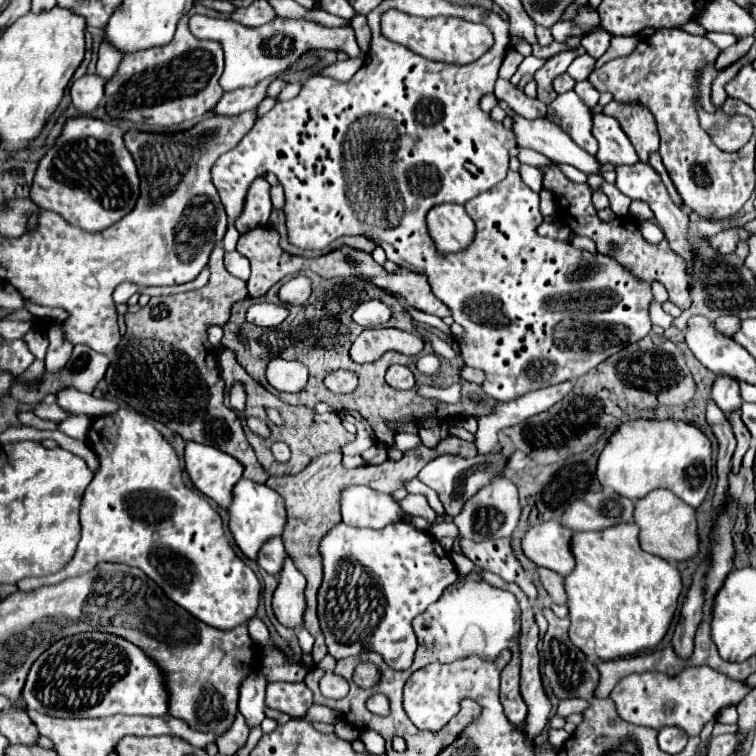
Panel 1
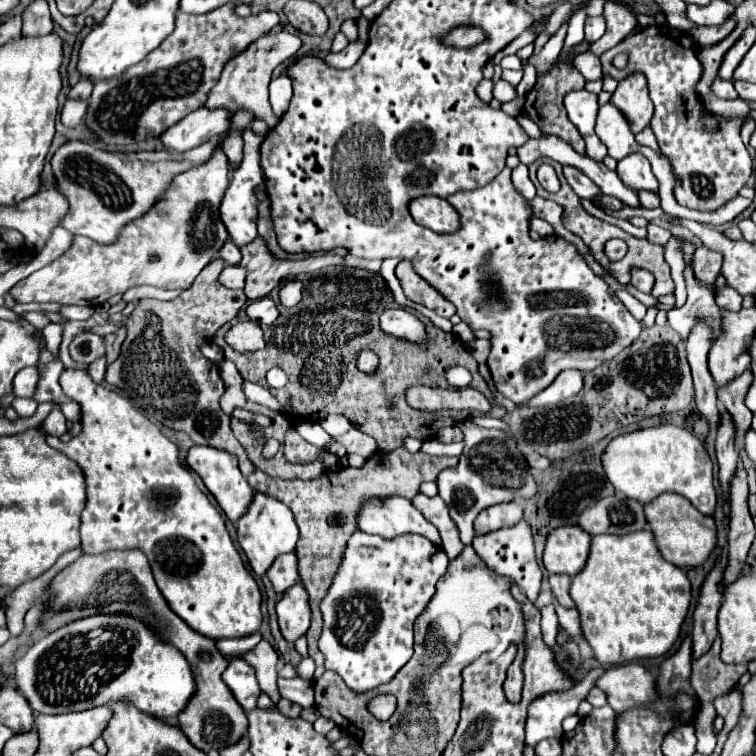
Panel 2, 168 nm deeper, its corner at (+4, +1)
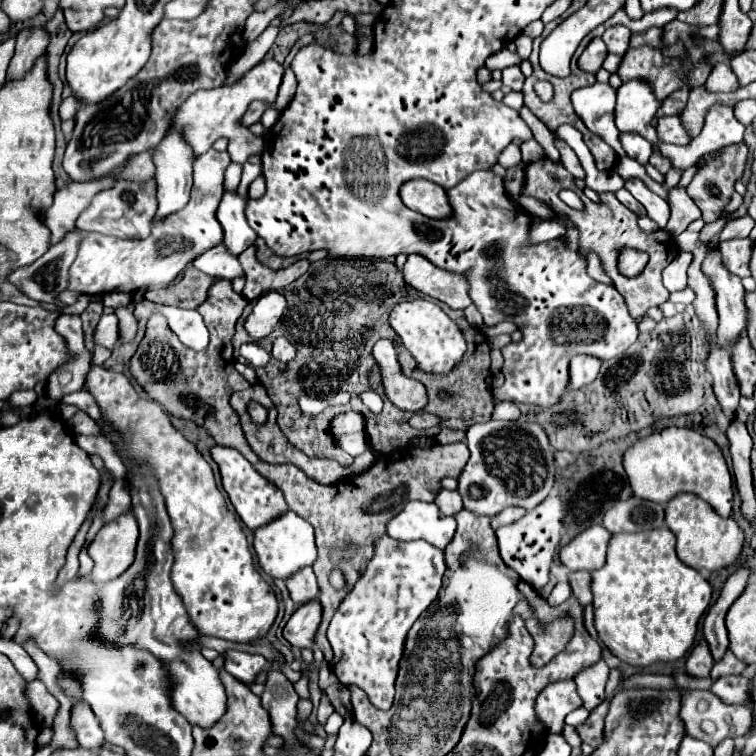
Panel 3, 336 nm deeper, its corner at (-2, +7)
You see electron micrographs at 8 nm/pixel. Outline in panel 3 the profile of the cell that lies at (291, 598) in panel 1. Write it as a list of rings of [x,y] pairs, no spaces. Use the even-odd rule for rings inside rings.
[[[315,600],[311,604],[299,608],[297,612],[293,612],[287,626],[283,628],[283,636],[291,646],[313,648],[315,646],[313,638],[315,638],[319,624],[321,624],[321,606]]]

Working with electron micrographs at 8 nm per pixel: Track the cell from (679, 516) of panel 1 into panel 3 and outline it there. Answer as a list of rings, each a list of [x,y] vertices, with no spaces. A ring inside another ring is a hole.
[[[679,494],[667,504],[665,522],[669,530],[677,536],[677,556],[695,570],[717,572],[739,560],[743,550],[745,534],[739,524],[731,518],[721,518],[705,500],[695,494]]]

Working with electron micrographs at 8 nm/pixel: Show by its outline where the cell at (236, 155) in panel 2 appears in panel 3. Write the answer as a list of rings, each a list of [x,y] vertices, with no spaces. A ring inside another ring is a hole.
[[[229,164],[225,172],[225,182],[223,182],[225,192],[233,192],[239,186],[239,180],[241,180],[241,164]]]

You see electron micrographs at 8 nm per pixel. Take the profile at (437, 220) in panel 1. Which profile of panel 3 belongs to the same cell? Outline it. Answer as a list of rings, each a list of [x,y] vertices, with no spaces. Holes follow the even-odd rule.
[[[409,180],[399,188],[403,204],[429,218],[445,218],[451,214],[447,194],[439,184],[429,180]]]

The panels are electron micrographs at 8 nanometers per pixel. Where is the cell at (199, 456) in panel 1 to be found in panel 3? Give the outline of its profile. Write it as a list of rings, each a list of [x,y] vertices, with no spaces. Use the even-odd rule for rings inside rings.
[[[215,446],[211,450],[211,454],[213,454],[215,462],[219,464],[223,488],[229,494],[239,518],[243,520],[243,524],[249,530],[257,530],[257,528],[277,520],[279,516],[283,516],[289,510],[289,506],[287,506],[287,502],[283,498],[283,492],[271,480],[267,480],[261,474],[257,474],[253,464],[249,460],[245,460],[245,456],[239,450],[225,448],[225,446]]]

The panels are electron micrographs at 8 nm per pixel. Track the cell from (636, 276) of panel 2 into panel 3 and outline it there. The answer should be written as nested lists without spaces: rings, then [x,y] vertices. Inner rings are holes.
[[[623,248],[623,252],[619,252],[617,256],[617,268],[623,276],[639,274],[639,270],[643,270],[645,264],[647,264],[647,254],[633,248]]]

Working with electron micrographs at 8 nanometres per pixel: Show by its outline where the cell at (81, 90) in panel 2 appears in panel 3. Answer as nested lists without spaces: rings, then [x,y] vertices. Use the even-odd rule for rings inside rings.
[[[69,96],[69,98],[65,98],[65,100],[61,102],[61,106],[59,106],[59,116],[61,116],[61,122],[75,118],[77,108],[79,108],[79,102],[75,102],[75,98],[71,98],[71,96]]]

